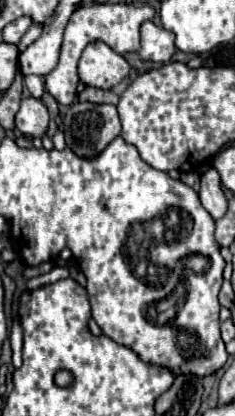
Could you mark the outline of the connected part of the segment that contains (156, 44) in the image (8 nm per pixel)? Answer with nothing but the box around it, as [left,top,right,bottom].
[140,21,176,63]

